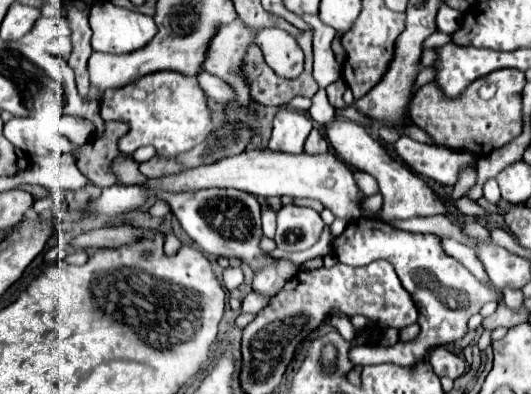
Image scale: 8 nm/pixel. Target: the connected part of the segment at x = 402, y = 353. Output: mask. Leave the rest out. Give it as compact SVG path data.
M358 218L346 226L346 230L334 240L334 256L348 266L364 266L374 260L388 260L402 286L410 292L418 304L420 336L412 342L399 340L393 346L364 345L350 350L350 362L366 366L378 362L394 362L410 366L426 358L432 348L462 340L468 334L470 316L478 314L486 302L498 300L498 288L494 284L482 284L474 274L456 258L444 254L440 240L434 234L414 234L396 230L378 218Z

